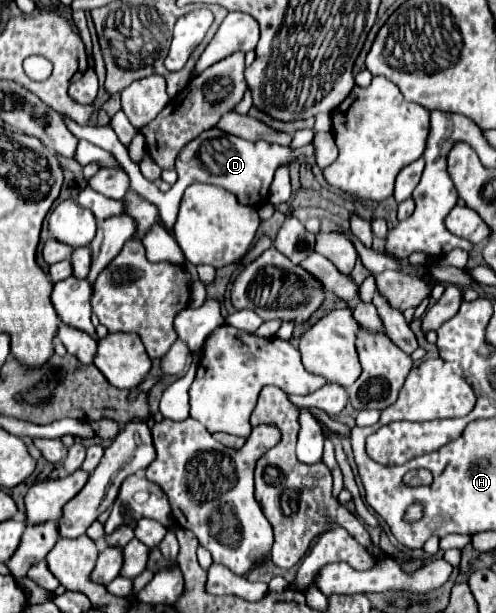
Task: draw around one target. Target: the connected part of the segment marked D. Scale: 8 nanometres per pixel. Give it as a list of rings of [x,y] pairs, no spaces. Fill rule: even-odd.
[[[61,113],[61,117],[63,117],[67,129],[71,129],[77,139],[85,139],[85,141],[89,141],[89,143],[93,143],[93,145],[101,145],[105,151],[109,151],[109,153],[115,155],[115,159],[121,163],[121,167],[125,169],[125,173],[127,173],[129,179],[131,179],[131,189],[137,191],[143,199],[151,201],[151,203],[159,209],[161,223],[163,223],[163,227],[167,227],[167,229],[173,227],[173,223],[175,223],[175,219],[177,219],[177,209],[179,209],[179,201],[181,201],[181,197],[183,197],[183,191],[185,191],[191,183],[221,185],[223,189],[231,191],[241,205],[261,207],[261,205],[267,201],[267,197],[269,197],[269,187],[271,187],[271,183],[273,183],[275,171],[277,171],[279,167],[283,167],[283,165],[295,163],[299,157],[311,157],[311,155],[313,155],[312,143],[305,145],[305,147],[299,147],[299,149],[291,149],[291,147],[281,147],[281,145],[273,145],[273,143],[267,143],[267,141],[247,141],[247,139],[241,139],[241,137],[235,137],[235,135],[229,135],[229,133],[223,133],[221,129],[213,127],[213,129],[207,129],[207,133],[201,133],[195,141],[187,143],[187,145],[181,149],[181,153],[179,153],[179,157],[177,157],[177,161],[175,161],[175,171],[177,171],[179,179],[177,179],[177,183],[175,183],[167,193],[161,193],[153,183],[149,183],[149,181],[141,175],[137,163],[133,163],[133,161],[129,159],[127,147],[119,141],[117,133],[115,133],[109,125],[105,125],[105,127],[101,127],[101,125],[95,127],[95,125],[91,125],[91,123],[79,125],[79,123],[71,121],[71,117],[67,117],[67,115],[63,115],[63,113]]]

